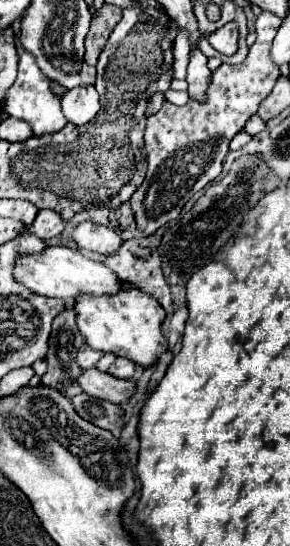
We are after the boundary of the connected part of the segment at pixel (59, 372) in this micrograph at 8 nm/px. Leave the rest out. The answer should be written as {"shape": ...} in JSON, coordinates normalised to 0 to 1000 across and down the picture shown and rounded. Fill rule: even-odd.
{"shape":[[[255,566],[214,570],[179,595],[172,639],[159,650],[166,683],[145,687],[152,709],[221,716],[241,701],[262,701],[269,687],[283,687],[283,676],[262,665],[262,647],[283,628],[290,617],[262,599],[262,570]]]}

